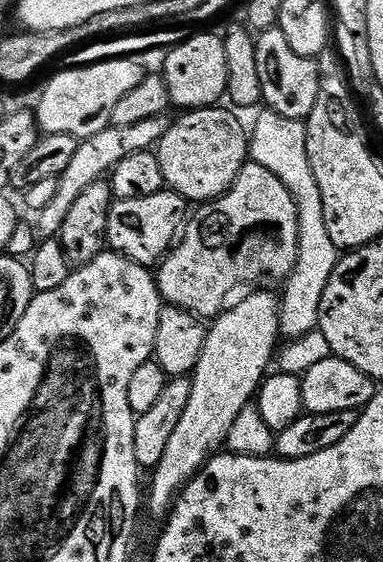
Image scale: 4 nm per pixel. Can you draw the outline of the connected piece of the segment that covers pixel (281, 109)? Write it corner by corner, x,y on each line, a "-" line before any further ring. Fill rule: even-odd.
278,27
260,29
255,37
255,54
257,55
257,79
261,79
262,104
272,109
277,115
303,121
313,103
317,103
319,90
319,63
316,58
297,55
285,39
285,31

